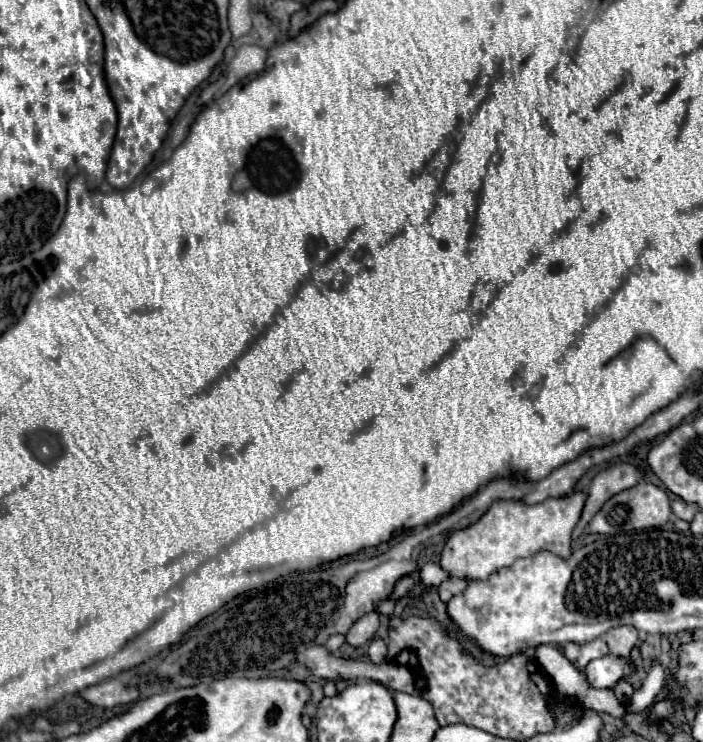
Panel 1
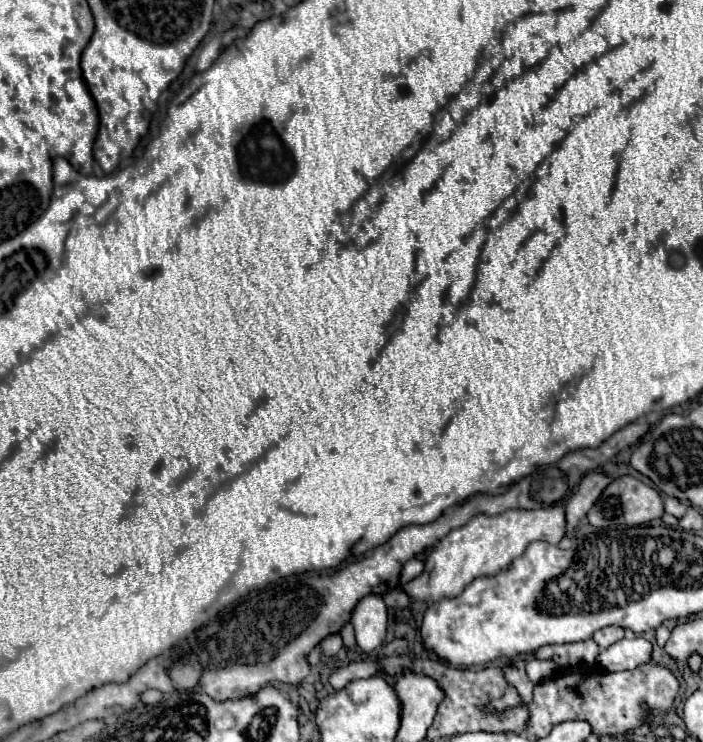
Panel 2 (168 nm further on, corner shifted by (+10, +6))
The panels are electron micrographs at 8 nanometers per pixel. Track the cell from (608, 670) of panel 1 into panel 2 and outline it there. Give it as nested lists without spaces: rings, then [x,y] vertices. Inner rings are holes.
[[[635,637],[631,641],[621,639],[615,645],[611,645],[609,649],[601,649],[597,663],[605,671],[635,669],[651,659],[651,651],[653,651],[653,645],[643,637]]]

